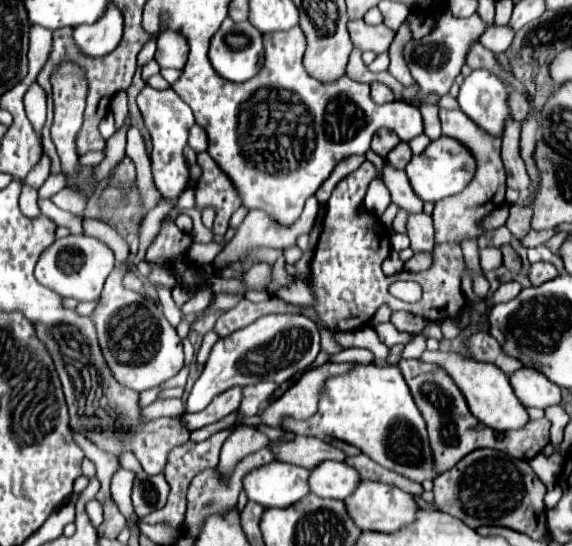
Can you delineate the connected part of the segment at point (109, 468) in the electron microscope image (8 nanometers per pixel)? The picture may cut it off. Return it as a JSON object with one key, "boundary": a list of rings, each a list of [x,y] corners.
{"boundary":[[[76,430],[72,432],[72,436],[74,436],[74,442],[76,442],[76,444],[82,448],[82,452],[86,454],[86,458],[90,458],[90,460],[96,464],[96,476],[98,476],[100,482],[102,482],[102,488],[100,488],[100,492],[98,492],[96,498],[102,502],[104,492],[110,490],[110,480],[112,480],[114,472],[120,468],[120,462],[118,462],[118,458],[114,458],[114,454],[106,454],[104,450],[94,448],[94,446],[90,444],[90,440],[88,440],[86,436],[82,436],[82,434],[78,434]]]}

